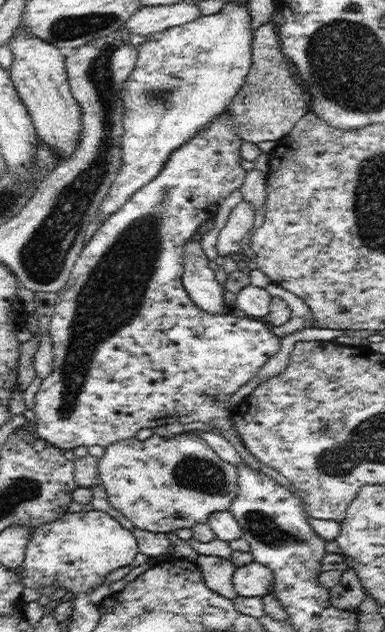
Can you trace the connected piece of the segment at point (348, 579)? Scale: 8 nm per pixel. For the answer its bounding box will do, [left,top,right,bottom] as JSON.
[329,569,365,610]

